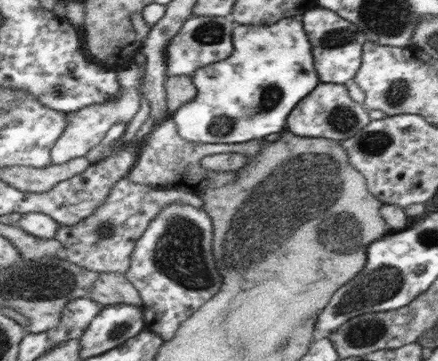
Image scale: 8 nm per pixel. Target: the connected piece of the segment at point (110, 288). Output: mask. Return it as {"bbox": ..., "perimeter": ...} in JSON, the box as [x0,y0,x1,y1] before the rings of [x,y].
{"bbox":[89,272,142,306],"perimeter":[[[117,272],[102,273],[98,277],[89,297],[106,306],[109,304],[142,304],[138,288],[123,274]]]}

